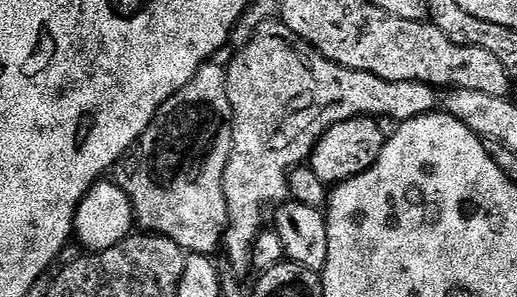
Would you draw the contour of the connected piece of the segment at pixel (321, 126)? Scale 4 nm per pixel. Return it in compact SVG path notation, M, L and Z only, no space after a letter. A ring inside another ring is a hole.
M273 18L265 24L260 24L256 28L256 33L248 40L248 45L233 58L232 61L227 61L226 71L228 73L228 97L230 98L230 128L232 124L232 153L228 156L228 165L224 168L224 185L222 191L226 198L226 206L228 207L228 229L224 232L223 251L228 251L228 260L231 271L235 272L237 277L244 278L244 275L254 267L252 259L252 246L260 236L260 233L265 231L264 215L269 212L273 206L279 206L289 199L290 193L288 190L288 176L295 168L301 167L311 157L314 146L324 137L324 132L330 130L338 122L346 122L355 116L370 116L373 118L385 118L389 116L395 122L403 122L413 120L419 116L425 116L427 112L437 111L438 95L437 89L431 84L423 84L422 82L390 82L378 78L374 74L366 74L358 70L350 70L344 68L341 64L336 64L333 60L328 60L319 50L313 48L311 44L307 44L301 36L294 34L294 30L290 30L279 19Z

